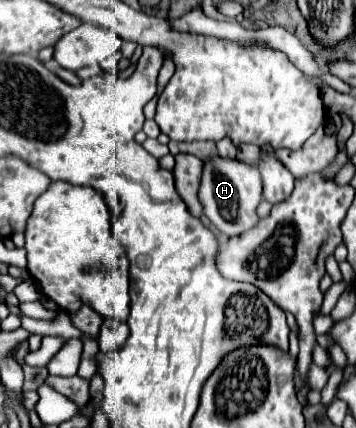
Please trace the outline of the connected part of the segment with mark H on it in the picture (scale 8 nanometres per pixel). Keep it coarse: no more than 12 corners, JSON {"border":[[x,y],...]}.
{"border":[[221,156],[205,162],[199,198],[219,232],[259,222],[255,166]]}

